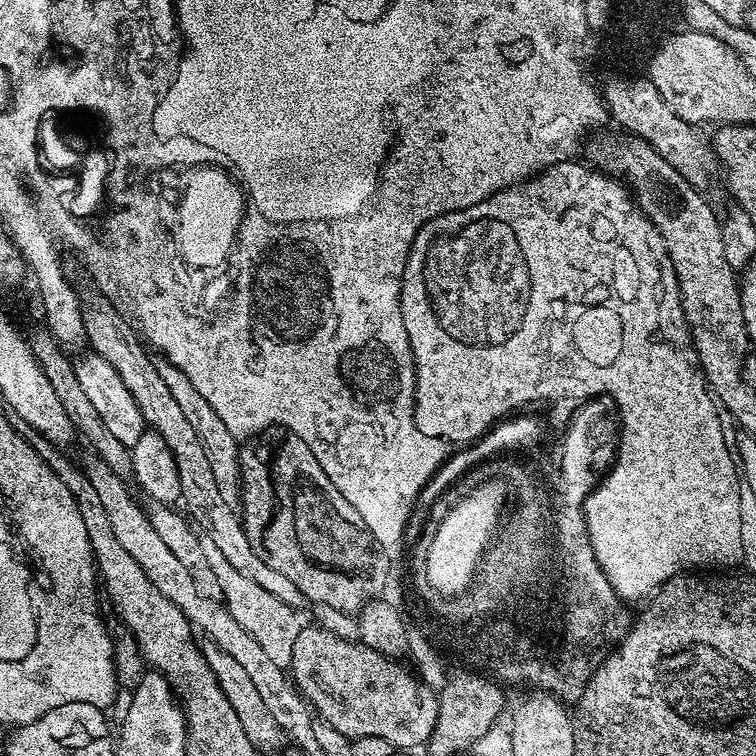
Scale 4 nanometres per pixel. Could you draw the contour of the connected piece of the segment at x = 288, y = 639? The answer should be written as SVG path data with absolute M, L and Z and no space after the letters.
M213 543L206 547L206 559L210 561L211 568L222 585L223 603L228 612L234 616L239 626L247 628L250 635L257 640L262 649L266 650L271 661L278 667L288 670L292 667L292 655L294 654L294 642L298 638L300 628L296 624L297 609L291 608L286 602L282 602L274 594L270 594L258 586L249 576L238 571L222 551Z

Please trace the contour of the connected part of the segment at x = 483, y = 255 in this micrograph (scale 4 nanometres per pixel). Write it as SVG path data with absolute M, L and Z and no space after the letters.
M575 159L560 160L477 204L443 212L441 216L427 220L410 246L400 283L400 313L402 326L406 326L406 338L410 338L410 350L416 359L416 425L422 434L430 434L430 438L442 438L453 445L464 446L480 439L493 425L511 417L517 410L527 409L527 404L536 404L539 400L564 400L567 396L573 402L595 396L612 396L619 412L619 445L606 475L585 498L584 512L594 558L620 598L624 602L633 602L639 596L647 597L672 576L703 569L700 568L703 564L708 570L724 570L727 564L739 565L743 561L738 496L740 476L729 437L728 440L724 437L717 401L704 380L700 359L692 345L692 332L682 310L678 278L662 234L636 205L631 191L615 176L587 163L576 163Z

